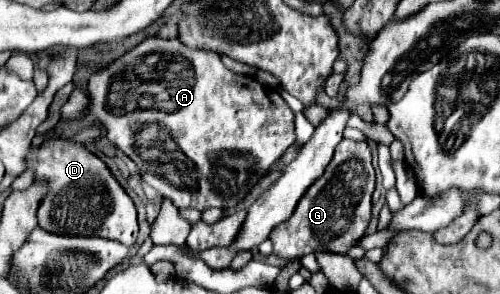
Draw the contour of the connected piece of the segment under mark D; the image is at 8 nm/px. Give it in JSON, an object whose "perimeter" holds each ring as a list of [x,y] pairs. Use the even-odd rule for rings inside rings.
{"perimeter":[[[47,140],[41,146],[31,146],[31,152],[27,154],[27,166],[35,170],[35,178],[45,178],[51,192],[41,202],[37,210],[39,226],[53,234],[73,234],[73,236],[99,236],[107,240],[117,240],[125,246],[133,246],[137,240],[137,210],[133,200],[125,194],[125,190],[119,186],[119,182],[113,178],[109,168],[101,158],[91,154],[83,146],[75,146],[71,140]]]}

